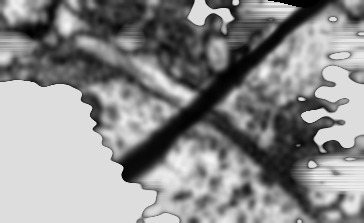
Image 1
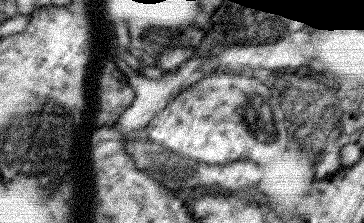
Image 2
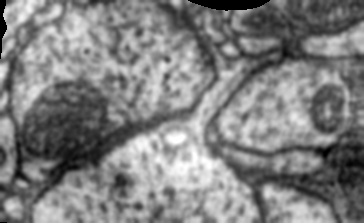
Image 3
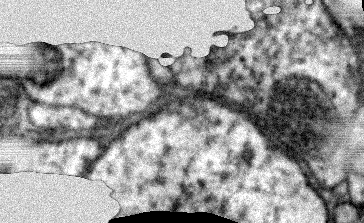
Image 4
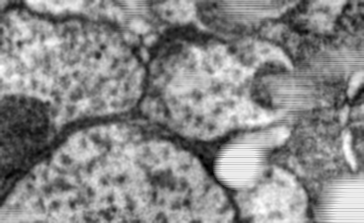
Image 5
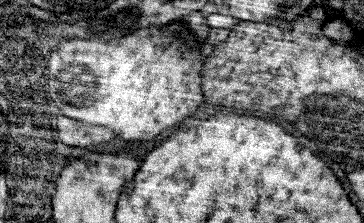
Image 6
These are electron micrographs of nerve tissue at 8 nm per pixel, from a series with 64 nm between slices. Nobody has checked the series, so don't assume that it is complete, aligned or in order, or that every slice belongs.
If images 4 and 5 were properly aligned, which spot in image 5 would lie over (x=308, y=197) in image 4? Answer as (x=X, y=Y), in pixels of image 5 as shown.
(x=6, y=216)

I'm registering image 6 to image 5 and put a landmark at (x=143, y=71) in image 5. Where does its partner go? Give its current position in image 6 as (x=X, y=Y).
(x=197, y=67)

